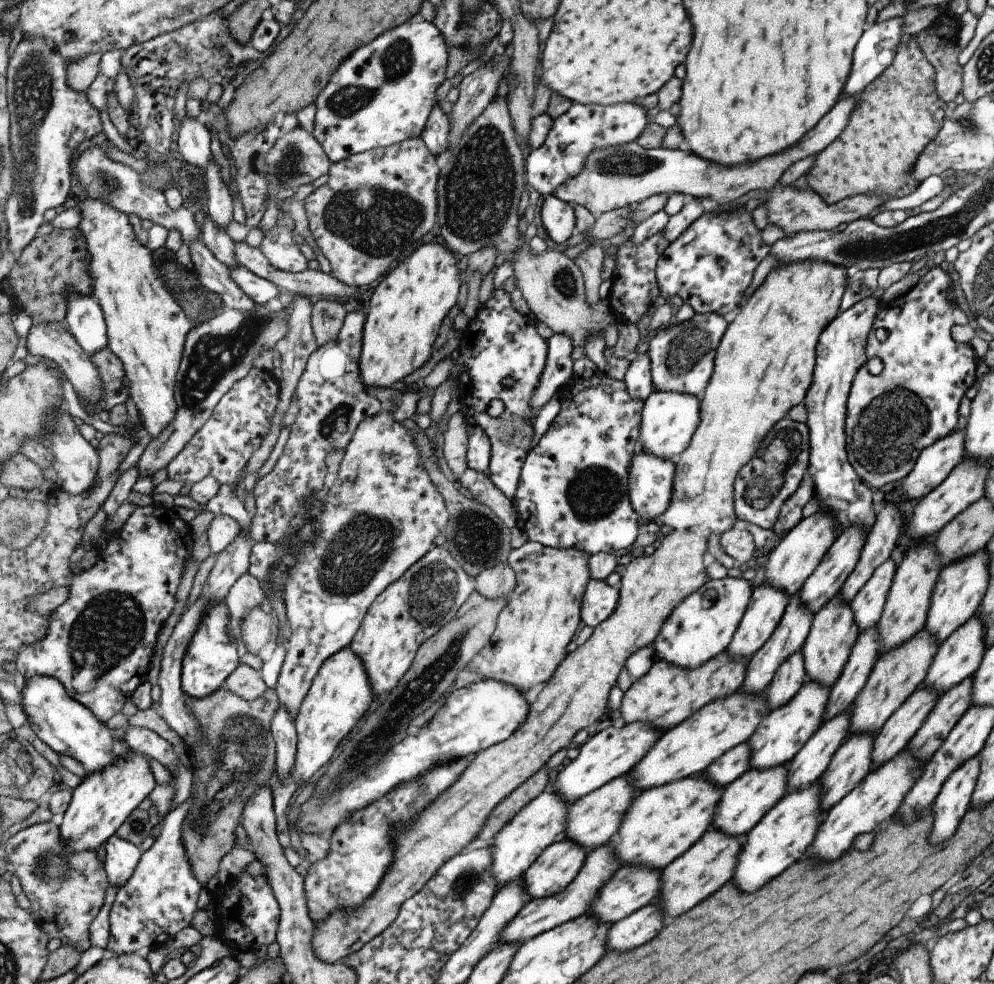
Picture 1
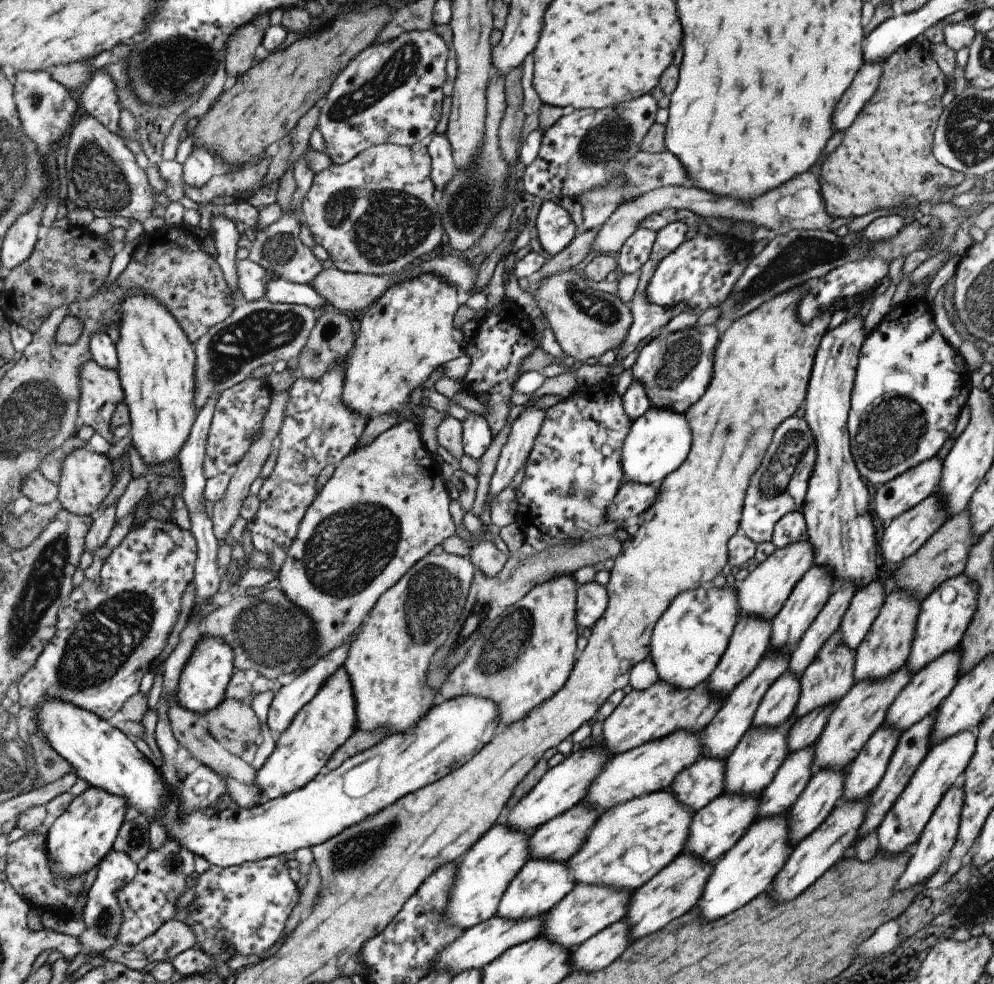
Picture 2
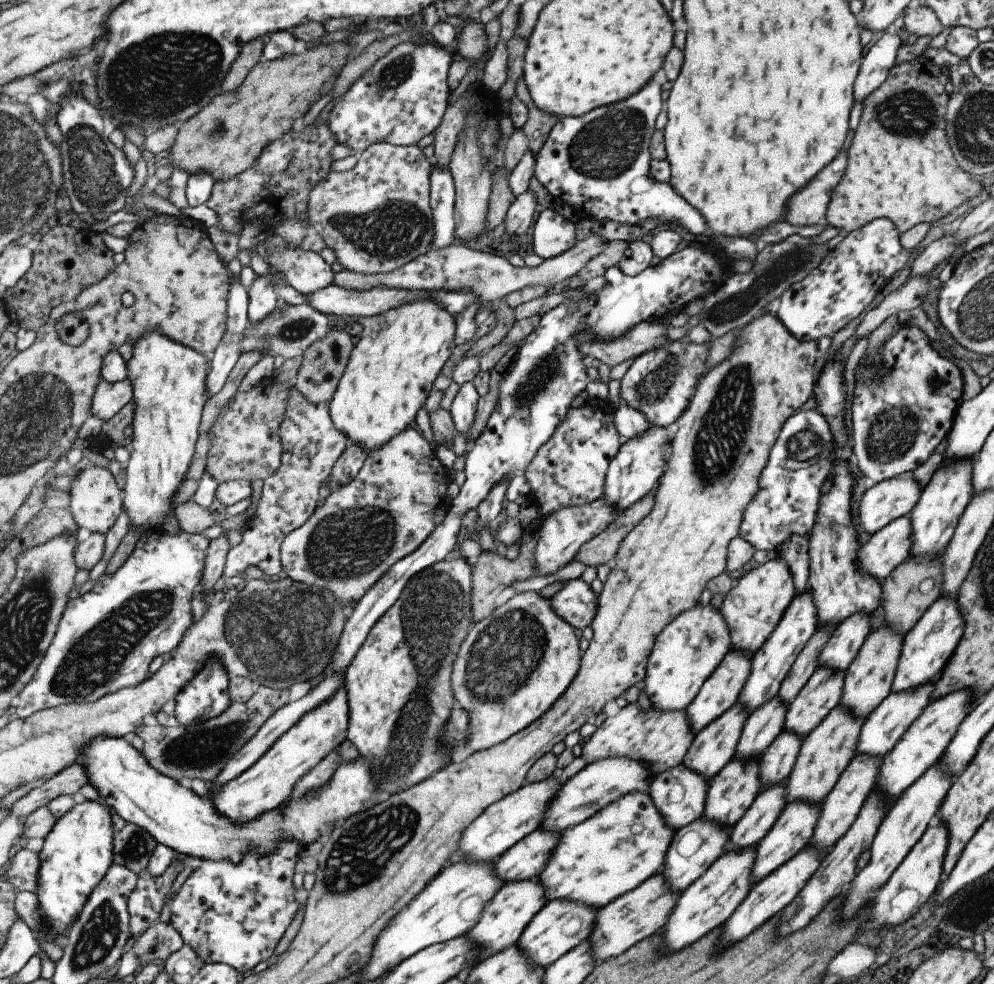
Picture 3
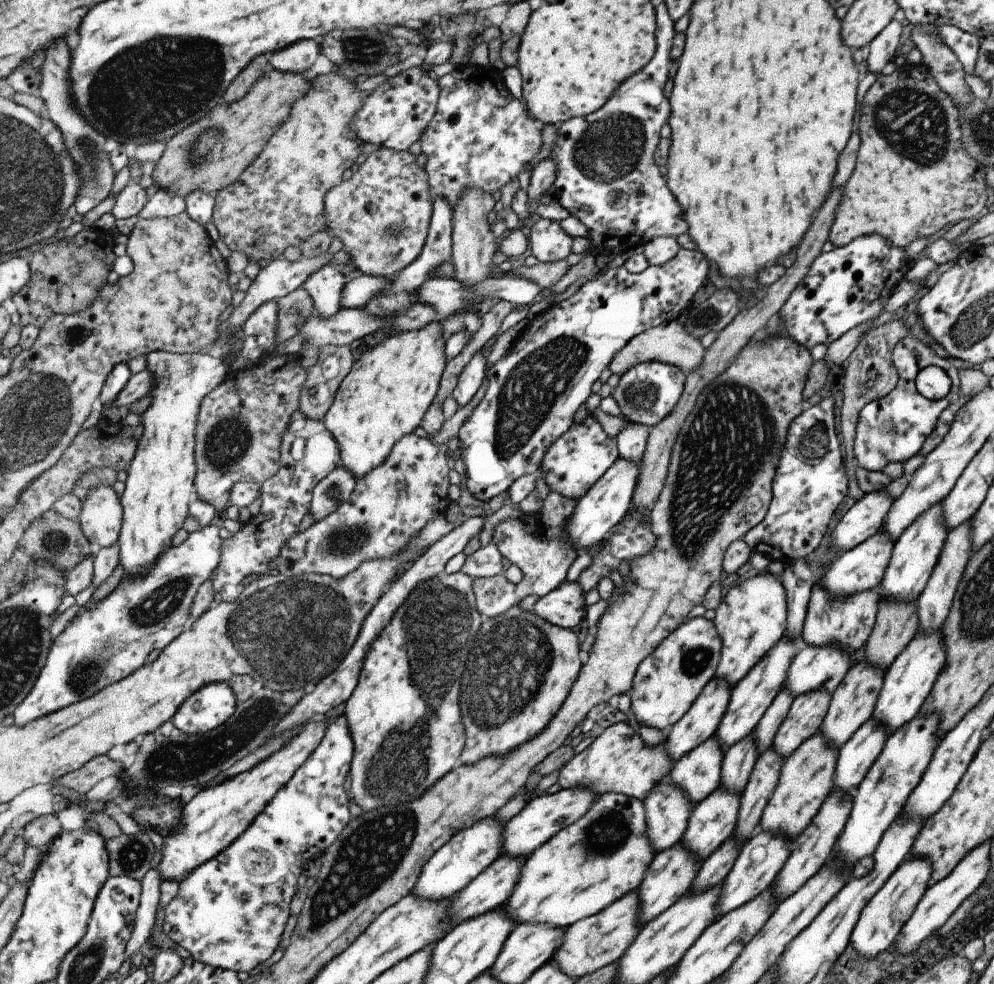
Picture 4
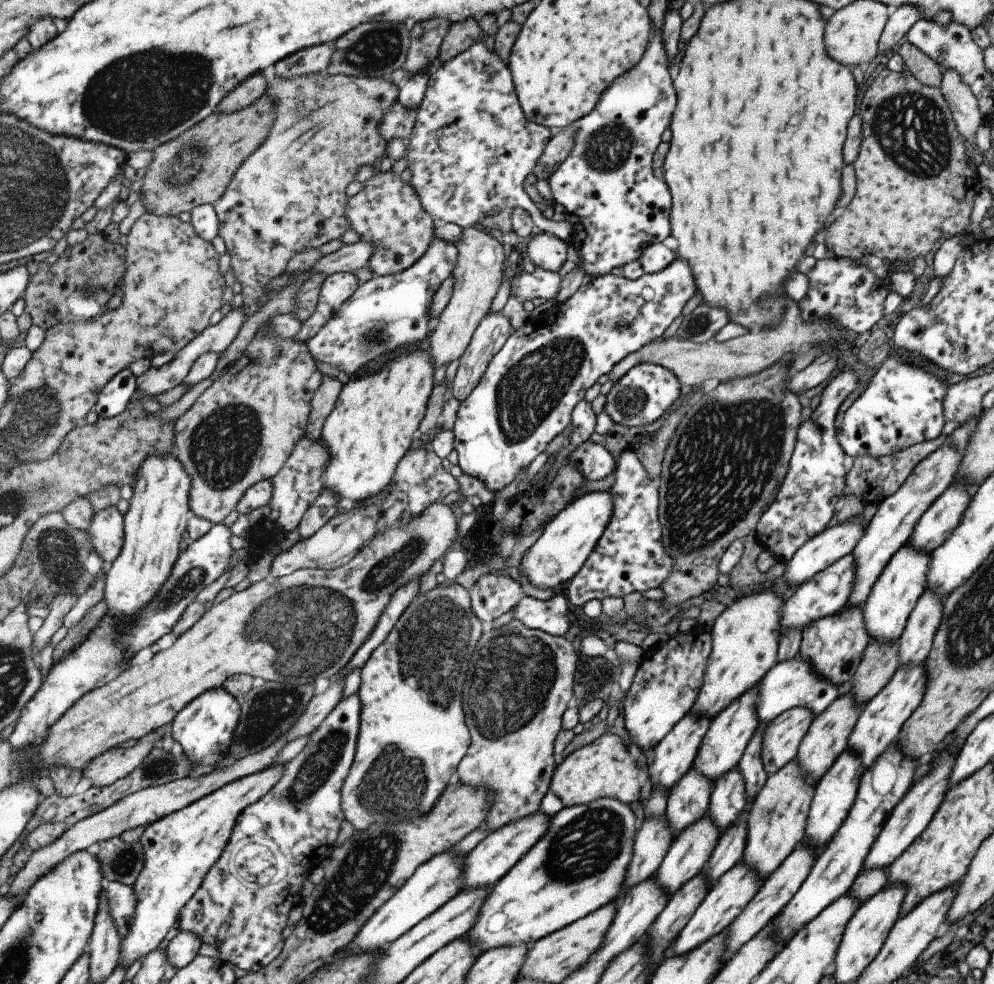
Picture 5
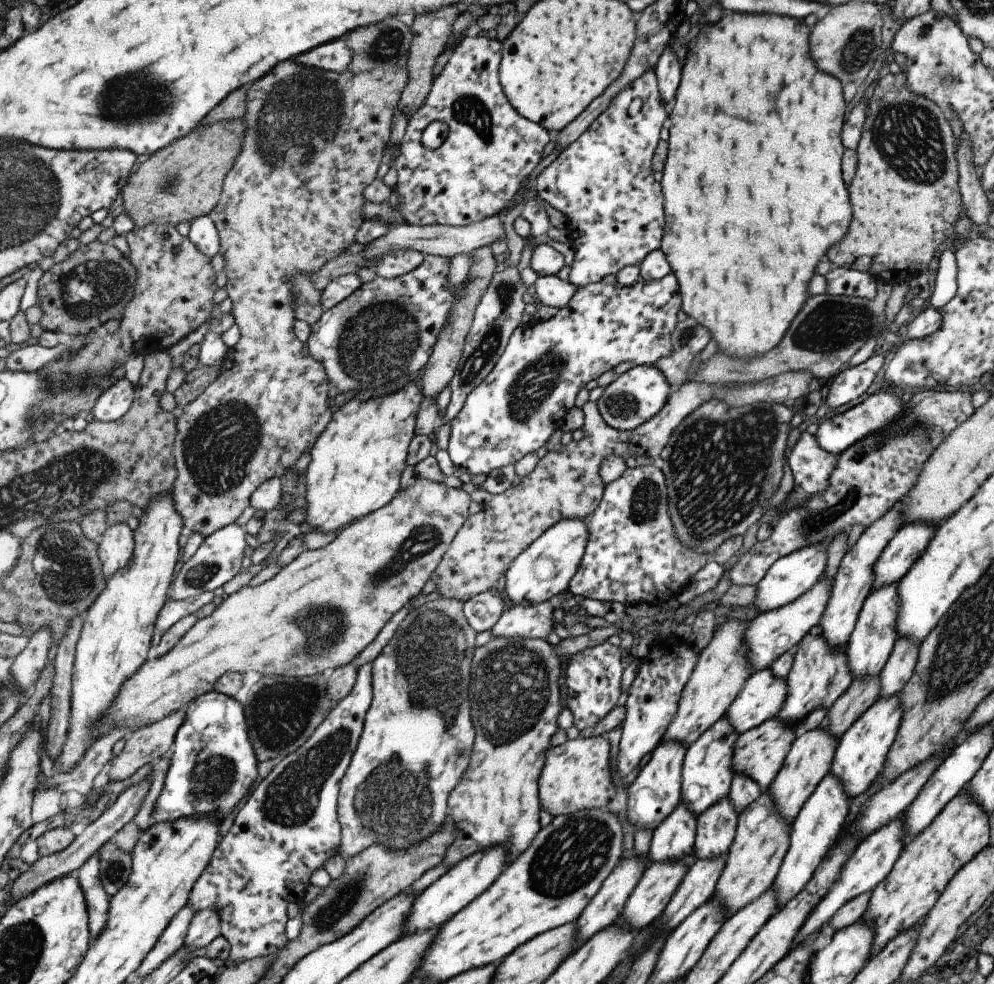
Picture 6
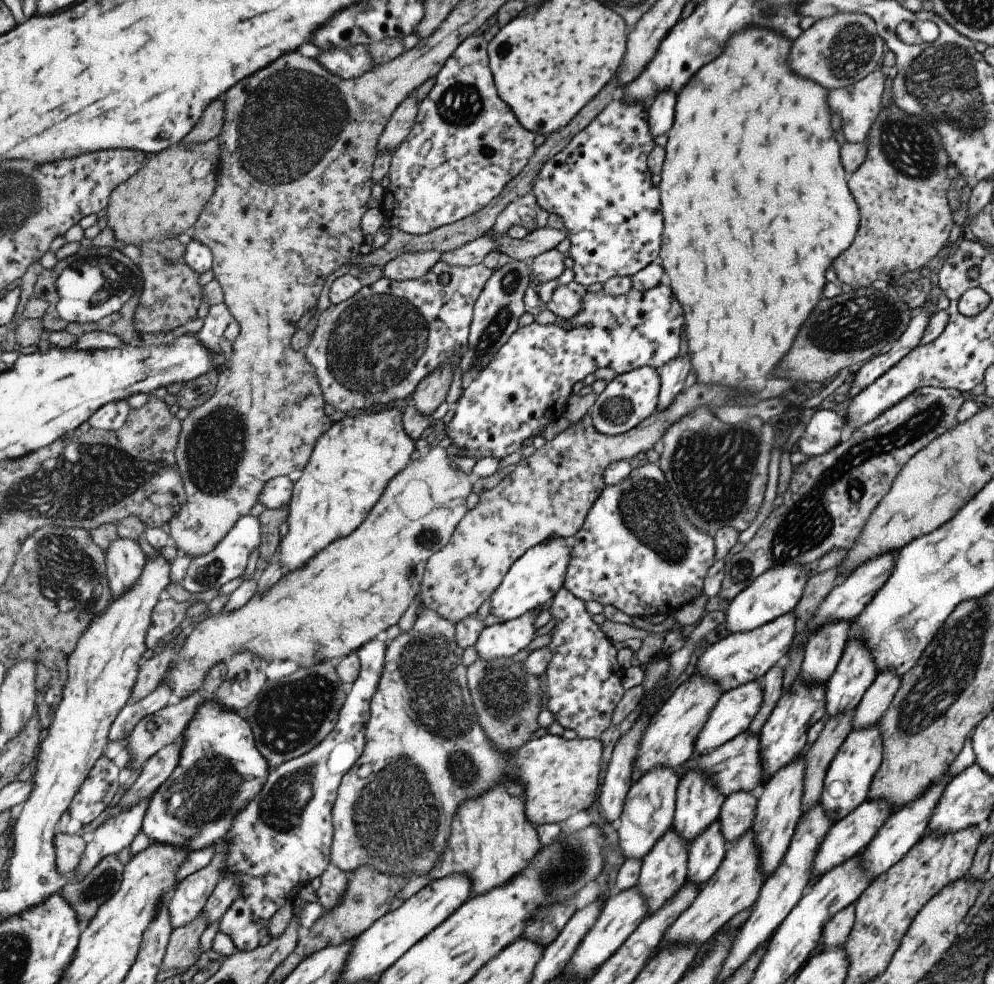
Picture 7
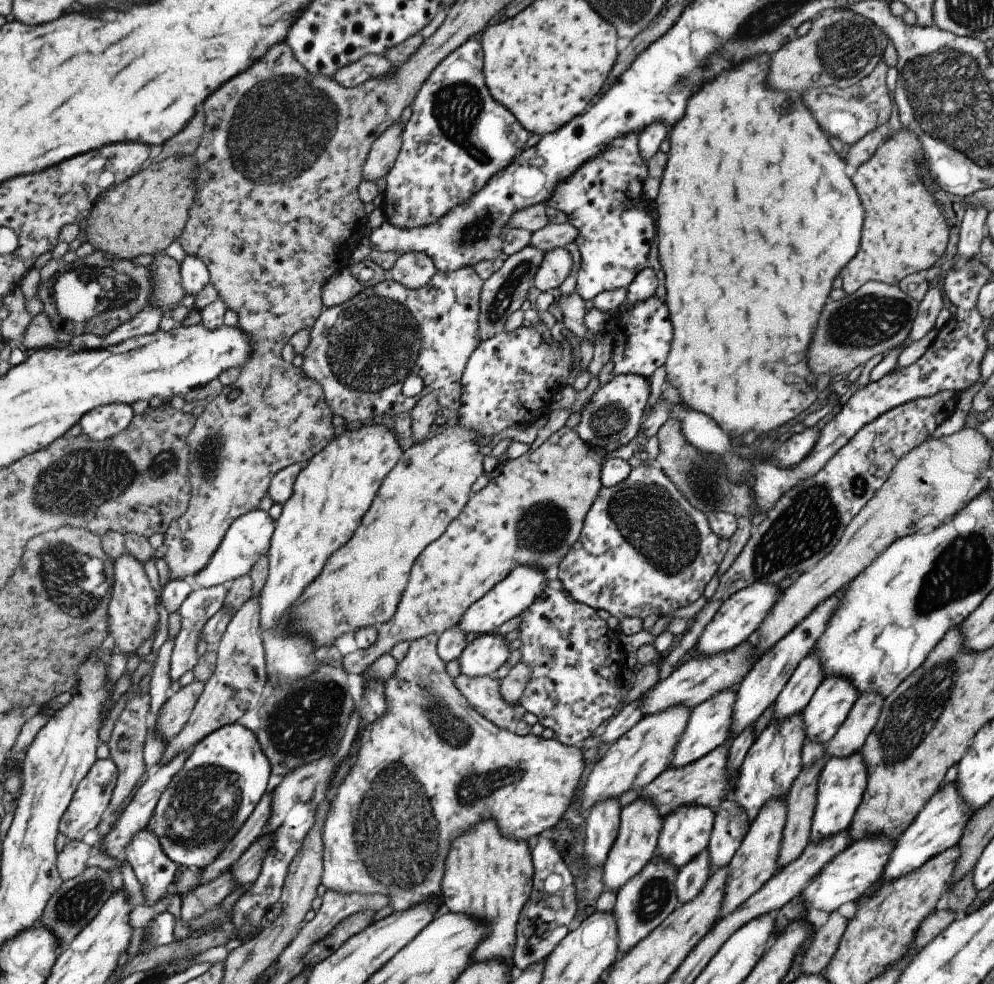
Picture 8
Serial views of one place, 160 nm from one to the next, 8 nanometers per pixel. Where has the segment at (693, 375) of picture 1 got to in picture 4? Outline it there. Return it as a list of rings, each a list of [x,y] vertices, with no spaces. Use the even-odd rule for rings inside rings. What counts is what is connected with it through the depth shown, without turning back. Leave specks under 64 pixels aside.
[[[661,361],[640,362],[631,365],[612,389],[612,398],[620,410],[620,417],[648,428],[661,422],[675,406],[681,396],[685,373],[677,365]]]

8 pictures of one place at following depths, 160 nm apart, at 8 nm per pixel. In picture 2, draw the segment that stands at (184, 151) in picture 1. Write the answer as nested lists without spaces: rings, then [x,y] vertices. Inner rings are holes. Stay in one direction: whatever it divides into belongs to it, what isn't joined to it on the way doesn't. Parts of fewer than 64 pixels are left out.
[[[195,147],[184,162],[184,180],[190,185],[203,186],[217,173],[215,154],[207,147]]]

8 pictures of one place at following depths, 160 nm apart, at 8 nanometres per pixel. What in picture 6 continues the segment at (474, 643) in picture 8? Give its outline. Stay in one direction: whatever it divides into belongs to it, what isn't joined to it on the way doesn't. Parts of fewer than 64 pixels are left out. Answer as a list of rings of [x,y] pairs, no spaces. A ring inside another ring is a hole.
[[[549,601],[537,604],[507,604],[490,628],[493,637],[544,639],[553,630],[553,606]]]

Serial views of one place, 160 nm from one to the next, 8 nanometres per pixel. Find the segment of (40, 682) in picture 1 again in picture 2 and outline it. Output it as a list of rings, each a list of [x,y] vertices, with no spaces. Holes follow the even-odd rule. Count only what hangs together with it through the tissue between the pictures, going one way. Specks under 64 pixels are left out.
[[[459,695],[450,698],[449,700],[438,700],[435,705],[430,708],[430,711],[427,711],[420,719],[416,720],[416,723],[405,729],[403,732],[396,732],[387,735],[382,740],[380,740],[375,746],[367,749],[351,758],[347,758],[337,769],[330,771],[327,774],[321,773],[317,776],[316,779],[313,779],[311,783],[307,784],[299,790],[293,791],[288,795],[283,795],[274,799],[269,799],[263,804],[255,807],[254,809],[244,809],[238,806],[238,810],[222,810],[221,808],[217,809],[215,806],[209,807],[200,811],[195,811],[192,813],[183,813],[180,810],[180,800],[178,799],[178,794],[171,795],[168,792],[168,786],[165,784],[162,772],[158,769],[142,752],[139,750],[139,747],[135,744],[135,739],[127,736],[121,730],[111,726],[103,717],[100,717],[96,712],[85,710],[84,708],[79,708],[75,703],[63,700],[63,699],[47,699],[42,703],[39,703],[33,711],[33,720],[38,721],[38,726],[43,732],[44,736],[50,742],[50,745],[61,755],[65,760],[68,760],[72,767],[74,768],[76,774],[84,779],[89,785],[95,785],[97,787],[103,787],[109,792],[117,793],[119,796],[124,796],[128,798],[130,806],[137,807],[139,814],[145,815],[150,822],[154,818],[161,817],[166,824],[166,829],[168,830],[169,839],[177,839],[180,843],[183,843],[187,848],[190,848],[199,859],[205,859],[209,861],[212,865],[217,865],[223,868],[231,868],[244,862],[249,861],[258,861],[261,859],[279,857],[281,854],[291,854],[291,852],[297,852],[299,849],[304,848],[313,848],[317,844],[323,844],[332,838],[335,838],[338,834],[341,834],[347,828],[351,828],[353,824],[359,824],[361,820],[381,812],[381,808],[385,808],[387,804],[393,804],[397,798],[401,798],[403,794],[407,792],[415,792],[417,788],[421,786],[427,786],[435,780],[439,780],[441,776],[449,774],[453,769],[459,768],[462,764],[465,764],[466,761],[471,760],[481,748],[489,742],[489,739],[495,735],[495,732],[499,729],[500,722],[498,721],[498,716],[496,712],[496,704],[489,697],[480,697],[475,695]]]

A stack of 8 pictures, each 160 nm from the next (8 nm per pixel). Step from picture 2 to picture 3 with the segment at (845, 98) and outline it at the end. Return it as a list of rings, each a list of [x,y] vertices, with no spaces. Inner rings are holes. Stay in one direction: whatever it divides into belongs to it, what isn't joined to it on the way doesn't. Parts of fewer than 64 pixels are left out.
[[[889,29],[862,55],[852,84],[854,103],[862,103],[871,92],[883,84],[889,69],[894,65],[897,49],[903,43],[902,36]]]

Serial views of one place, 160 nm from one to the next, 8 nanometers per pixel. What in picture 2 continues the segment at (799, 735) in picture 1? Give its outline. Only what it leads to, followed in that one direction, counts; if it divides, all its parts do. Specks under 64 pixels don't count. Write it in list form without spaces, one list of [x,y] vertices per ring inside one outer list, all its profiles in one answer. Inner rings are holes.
[[[792,714],[789,719],[774,727],[751,725],[743,736],[740,736],[738,743],[725,760],[723,793],[757,796],[762,792],[788,755],[788,730],[795,720],[797,716]]]

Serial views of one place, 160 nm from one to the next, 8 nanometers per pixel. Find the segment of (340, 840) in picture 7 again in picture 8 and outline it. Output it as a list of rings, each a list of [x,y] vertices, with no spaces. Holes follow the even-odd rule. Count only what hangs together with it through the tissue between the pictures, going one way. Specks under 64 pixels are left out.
[[[429,633],[428,635],[413,639],[409,641],[408,649],[406,654],[401,658],[401,660],[396,661],[396,667],[394,673],[384,682],[384,701],[385,701],[385,712],[378,718],[369,728],[368,736],[365,737],[361,748],[355,759],[352,760],[352,767],[350,771],[346,774],[346,777],[340,782],[338,786],[338,791],[336,792],[335,798],[333,798],[330,804],[330,811],[328,812],[327,820],[324,824],[323,834],[324,834],[324,874],[322,877],[322,884],[329,889],[337,890],[337,892],[342,893],[363,893],[367,895],[372,895],[375,893],[381,893],[387,895],[389,903],[393,906],[392,913],[395,911],[402,911],[406,908],[412,907],[414,904],[420,903],[421,901],[426,901],[427,899],[439,899],[440,896],[440,884],[443,882],[444,874],[444,860],[449,850],[450,842],[464,830],[467,830],[470,826],[475,826],[476,822],[481,819],[493,819],[497,826],[500,828],[500,833],[504,837],[513,837],[515,840],[531,838],[531,836],[538,835],[545,828],[552,828],[559,822],[563,812],[571,806],[571,803],[575,802],[573,794],[577,790],[577,784],[579,784],[579,778],[581,778],[581,772],[583,772],[584,756],[582,755],[582,750],[575,745],[566,745],[560,743],[555,737],[551,739],[542,738],[541,735],[532,735],[528,733],[523,736],[515,735],[513,730],[500,729],[497,728],[492,722],[489,722],[485,717],[482,717],[473,707],[468,705],[467,699],[460,693],[460,690],[456,687],[454,680],[445,673],[445,662],[439,656],[437,652],[437,642],[439,640],[439,634]]]

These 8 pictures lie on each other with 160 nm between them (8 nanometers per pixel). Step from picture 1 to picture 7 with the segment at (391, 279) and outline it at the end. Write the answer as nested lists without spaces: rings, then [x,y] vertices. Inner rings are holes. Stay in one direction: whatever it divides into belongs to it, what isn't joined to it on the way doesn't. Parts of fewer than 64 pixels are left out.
[[[397,408],[381,409],[381,412],[364,412],[357,416],[346,416],[337,421],[316,444],[311,462],[294,483],[290,502],[287,536],[280,544],[279,560],[287,567],[287,573],[305,567],[309,559],[318,555],[331,543],[355,532],[363,520],[372,514],[373,507],[381,500],[385,485],[406,467],[411,458],[413,442],[402,427],[402,412]]]

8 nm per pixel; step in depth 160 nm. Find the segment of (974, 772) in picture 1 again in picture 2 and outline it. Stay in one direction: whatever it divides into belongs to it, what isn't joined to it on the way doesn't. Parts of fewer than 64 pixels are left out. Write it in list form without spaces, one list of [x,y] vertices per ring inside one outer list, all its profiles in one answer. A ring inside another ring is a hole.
[[[961,782],[951,785],[937,803],[935,810],[928,818],[927,824],[923,827],[918,839],[911,847],[909,862],[901,876],[896,880],[895,891],[902,891],[912,887],[917,883],[926,882],[927,879],[935,874],[938,868],[943,869],[944,861],[946,860],[953,843],[955,842],[958,822],[960,819],[960,810],[963,804],[964,792],[961,788]]]

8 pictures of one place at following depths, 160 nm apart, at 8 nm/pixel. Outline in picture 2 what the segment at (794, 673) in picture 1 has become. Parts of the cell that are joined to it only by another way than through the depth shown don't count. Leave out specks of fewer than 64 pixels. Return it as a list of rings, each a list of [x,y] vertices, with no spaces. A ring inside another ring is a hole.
[[[791,671],[780,674],[765,691],[754,712],[752,725],[774,727],[794,714],[800,693],[800,680]]]

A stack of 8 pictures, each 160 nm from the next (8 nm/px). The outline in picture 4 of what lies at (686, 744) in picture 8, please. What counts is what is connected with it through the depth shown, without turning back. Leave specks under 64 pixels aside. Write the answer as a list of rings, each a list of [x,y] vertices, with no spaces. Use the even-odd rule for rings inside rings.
[[[837,645],[801,646],[791,661],[782,688],[785,687],[793,696],[813,689],[825,689],[831,693],[845,676],[849,665],[850,654]]]

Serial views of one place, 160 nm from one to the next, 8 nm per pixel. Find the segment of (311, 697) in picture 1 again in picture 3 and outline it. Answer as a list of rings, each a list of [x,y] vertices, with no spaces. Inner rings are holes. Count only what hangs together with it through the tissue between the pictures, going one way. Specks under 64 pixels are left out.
[[[342,684],[339,690],[329,700],[316,706],[299,719],[275,744],[268,750],[257,764],[246,770],[239,778],[227,783],[224,787],[211,796],[213,789],[207,781],[193,779],[183,782],[202,797],[209,797],[221,814],[234,821],[244,822],[258,818],[261,814],[268,813],[274,808],[287,802],[296,790],[296,784],[308,775],[323,759],[327,759],[333,751],[347,739],[349,731],[349,706],[346,685]]]

